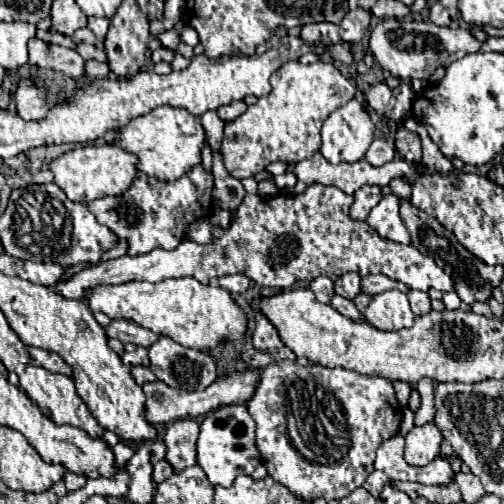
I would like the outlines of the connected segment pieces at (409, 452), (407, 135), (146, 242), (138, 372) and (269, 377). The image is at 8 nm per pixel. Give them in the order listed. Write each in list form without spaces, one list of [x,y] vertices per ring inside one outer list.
[[[426,423],[424,427],[414,427],[406,435],[406,453],[404,459],[408,465],[428,465],[432,459],[440,457],[442,433],[434,423]]]
[[[400,127],[396,131],[396,151],[408,161],[408,163],[418,163],[422,159],[422,145],[420,137],[406,127]]]
[[[200,163],[176,181],[160,181],[138,171],[122,195],[100,197],[86,205],[98,221],[104,221],[104,225],[116,233],[118,241],[126,241],[126,253],[134,257],[146,255],[156,247],[174,249],[188,235],[190,225],[204,215],[204,209],[212,207],[212,189],[214,177]]]
[[[132,367],[130,373],[132,373],[132,377],[134,377],[134,381],[136,381],[138,385],[144,385],[144,383],[156,381],[156,375],[154,375],[148,367]]]
[[[290,359],[270,363],[262,369],[256,391],[248,401],[248,413],[256,421],[256,445],[268,475],[304,501],[318,497],[326,501],[344,499],[344,495],[362,487],[366,477],[374,471],[378,447],[398,433],[402,421],[394,381],[364,377],[346,369],[328,369],[316,363],[300,365]]]

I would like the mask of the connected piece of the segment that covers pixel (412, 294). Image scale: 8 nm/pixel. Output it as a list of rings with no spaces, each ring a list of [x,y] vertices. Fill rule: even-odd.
[[[408,291],[408,301],[410,301],[410,307],[414,311],[414,315],[424,315],[430,311],[430,297],[428,293],[422,293],[422,291]]]

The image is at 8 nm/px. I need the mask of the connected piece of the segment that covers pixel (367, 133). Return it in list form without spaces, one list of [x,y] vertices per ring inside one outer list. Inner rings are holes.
[[[352,99],[324,121],[320,153],[330,163],[354,163],[366,155],[374,139],[376,127],[366,107]]]

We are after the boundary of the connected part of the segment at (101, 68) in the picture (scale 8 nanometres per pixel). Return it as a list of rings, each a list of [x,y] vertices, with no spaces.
[[[88,61],[86,63],[86,75],[90,75],[90,77],[108,77],[110,75],[110,67],[106,63]]]

